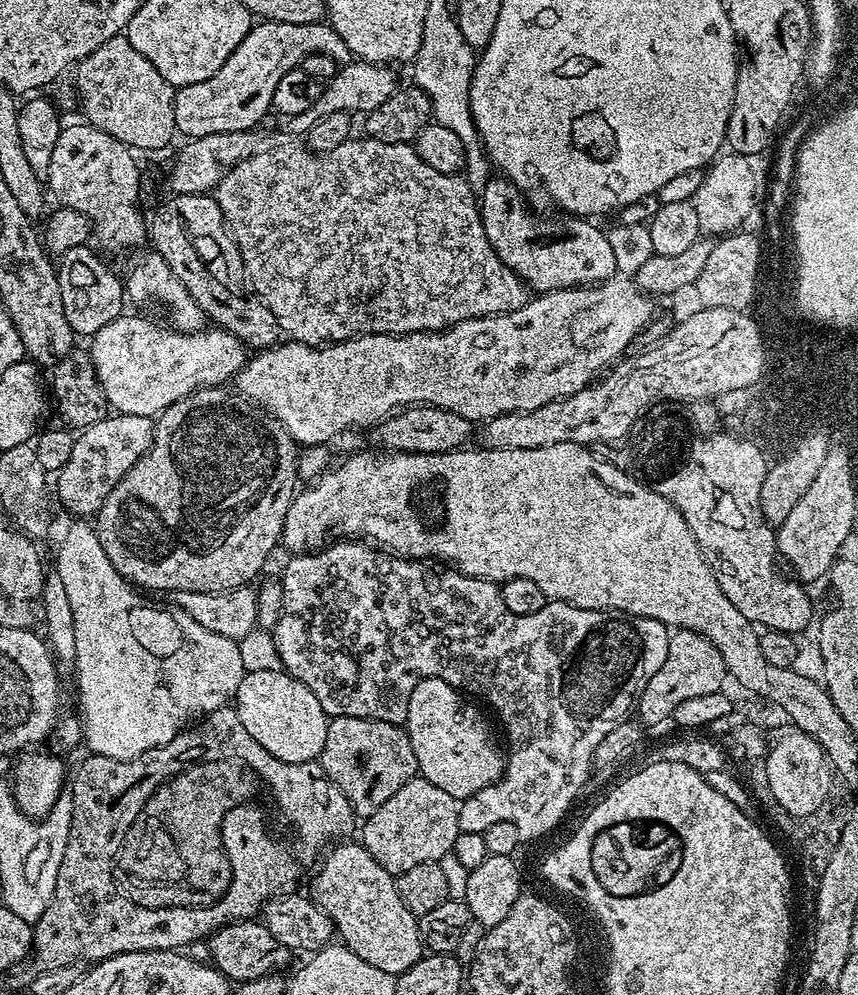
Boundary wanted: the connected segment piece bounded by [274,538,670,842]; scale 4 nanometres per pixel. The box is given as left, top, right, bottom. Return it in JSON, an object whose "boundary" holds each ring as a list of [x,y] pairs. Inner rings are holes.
{"boundary":[[[340,538],[335,542],[329,543],[327,546],[313,550],[311,552],[301,552],[291,557],[292,561],[284,568],[284,576],[282,575],[282,583],[284,585],[284,605],[282,606],[281,618],[278,619],[278,624],[274,629],[274,635],[276,637],[276,645],[278,646],[278,654],[280,655],[280,663],[283,671],[287,672],[294,679],[301,680],[310,690],[313,691],[318,698],[318,702],[321,703],[322,710],[325,714],[331,718],[334,716],[349,716],[350,718],[370,718],[371,720],[377,720],[378,722],[390,722],[391,724],[403,725],[408,718],[408,707],[410,706],[410,694],[418,682],[424,681],[428,677],[438,677],[440,680],[444,680],[452,688],[460,691],[461,693],[470,695],[474,694],[482,698],[497,714],[499,720],[508,727],[508,748],[506,744],[506,759],[505,769],[503,776],[496,780],[495,783],[489,787],[484,787],[482,790],[475,793],[475,795],[464,800],[461,803],[459,810],[459,828],[464,833],[484,833],[489,826],[494,826],[499,822],[514,822],[518,826],[521,841],[528,842],[528,840],[536,840],[539,836],[544,836],[548,832],[552,831],[556,823],[563,818],[568,812],[568,807],[576,800],[576,795],[584,788],[584,783],[588,780],[588,775],[594,772],[594,765],[592,759],[594,754],[598,750],[598,746],[602,742],[602,738],[606,738],[606,734],[610,734],[610,730],[614,730],[614,726],[618,726],[623,720],[629,719],[630,713],[628,712],[637,707],[642,690],[646,686],[646,682],[650,682],[650,678],[654,678],[654,674],[658,674],[658,666],[662,666],[662,662],[666,662],[668,657],[668,638],[670,635],[670,629],[667,624],[658,622],[654,618],[642,618],[641,616],[625,616],[623,614],[617,614],[609,612],[607,610],[601,610],[598,608],[582,608],[576,607],[573,604],[569,604],[567,608],[564,608],[564,601],[549,601],[546,606],[542,606],[542,610],[538,610],[537,613],[518,615],[510,612],[506,608],[505,603],[502,602],[500,596],[499,585],[495,581],[475,580],[469,581],[469,576],[462,574],[461,572],[444,570],[448,572],[435,572],[434,569],[428,568],[427,563],[418,560],[409,560],[407,558],[401,558],[391,555],[368,542],[361,542],[356,538]]]}

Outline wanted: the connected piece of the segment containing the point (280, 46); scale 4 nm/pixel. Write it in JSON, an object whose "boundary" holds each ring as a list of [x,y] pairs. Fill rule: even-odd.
{"boundary":[[[260,20],[238,42],[238,50],[222,62],[216,73],[206,82],[194,82],[176,89],[174,98],[174,122],[177,133],[184,138],[206,134],[226,134],[230,130],[252,130],[256,123],[272,112],[274,89],[278,82],[298,68],[308,55],[326,55],[337,66],[353,63],[352,51],[342,42],[331,24],[299,24],[298,22],[274,22]]]}

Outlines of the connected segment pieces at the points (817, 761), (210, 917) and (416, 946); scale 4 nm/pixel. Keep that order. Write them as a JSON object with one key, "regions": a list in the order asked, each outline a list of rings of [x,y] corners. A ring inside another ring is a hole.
{"regions":[[[[790,722],[769,730],[766,762],[767,785],[771,796],[793,819],[807,819],[827,802],[832,790],[834,773],[823,750],[812,736],[798,730]]],[[[232,706],[214,710],[209,716],[193,723],[170,742],[166,742],[166,746],[146,750],[146,754],[138,758],[115,760],[91,754],[85,757],[76,772],[76,777],[73,780],[71,777],[70,780],[72,825],[66,842],[66,854],[58,870],[58,882],[54,886],[50,906],[46,906],[42,918],[36,920],[32,930],[32,956],[34,961],[36,960],[35,967],[40,970],[88,966],[123,952],[184,950],[187,949],[187,944],[200,939],[203,941],[211,937],[219,928],[224,928],[235,920],[251,920],[259,917],[268,901],[276,896],[291,893],[295,889],[292,887],[299,882],[304,868],[311,869],[329,845],[347,837],[344,835],[351,830],[352,820],[354,821],[350,802],[344,797],[342,790],[334,786],[334,782],[326,775],[320,763],[316,760],[297,764],[279,761],[246,732],[242,722],[239,721],[235,707]]],[[[348,842],[337,843],[319,861],[315,869],[316,877],[312,880],[311,899],[332,919],[335,935],[344,947],[358,954],[358,958],[370,962],[370,966],[378,966],[378,970],[388,972],[395,978],[400,973],[410,970],[410,966],[414,966],[414,962],[418,962],[421,956],[425,955],[426,945],[420,938],[418,918],[408,909],[406,902],[402,902],[393,873],[382,870],[382,866],[378,866],[378,862],[374,862],[372,855],[364,849],[363,843],[344,843]]]]}

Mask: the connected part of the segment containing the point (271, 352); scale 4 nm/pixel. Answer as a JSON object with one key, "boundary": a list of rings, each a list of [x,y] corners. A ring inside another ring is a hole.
{"boundary":[[[613,278],[601,284],[585,284],[582,288],[542,292],[533,295],[522,310],[514,310],[507,316],[463,320],[443,332],[355,336],[352,340],[337,340],[335,344],[323,346],[277,342],[265,347],[265,352],[245,359],[234,377],[234,388],[245,400],[251,400],[257,408],[263,408],[282,422],[300,446],[327,445],[327,440],[342,435],[347,428],[367,429],[397,410],[422,404],[445,408],[473,422],[483,422],[511,412],[538,410],[538,406],[566,398],[593,383],[629,351],[632,340],[634,344],[652,323],[652,304],[653,297],[641,292],[631,279]]]}

